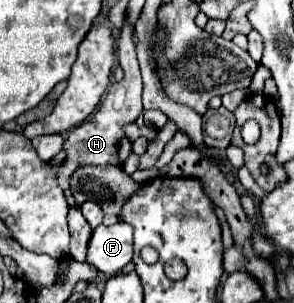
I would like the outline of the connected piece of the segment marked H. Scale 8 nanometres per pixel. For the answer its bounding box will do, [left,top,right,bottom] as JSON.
[57,23,143,207]

